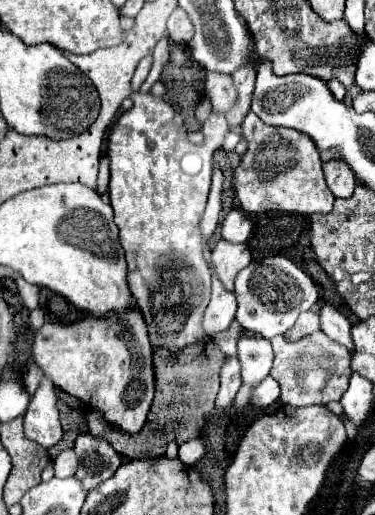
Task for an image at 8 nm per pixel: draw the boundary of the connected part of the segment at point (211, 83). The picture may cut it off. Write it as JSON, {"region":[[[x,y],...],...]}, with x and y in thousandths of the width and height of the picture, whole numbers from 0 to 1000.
{"region":[[[592,142],[549,146],[549,184],[565,196],[565,216],[581,223],[603,223],[608,212],[629,200],[629,169],[619,165],[619,150]]]}

